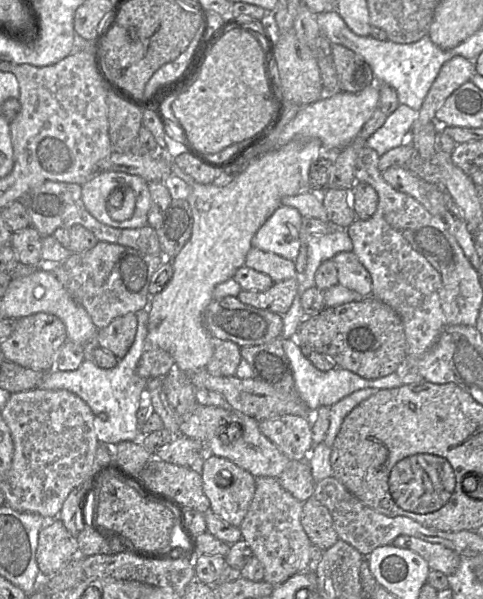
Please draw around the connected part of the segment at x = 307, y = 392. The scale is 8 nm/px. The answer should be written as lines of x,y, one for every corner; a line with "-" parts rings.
283,338
283,347
291,364
295,382
295,391
311,412
319,407
332,406
351,393
364,388
377,390
390,389
402,385
401,372
392,373
382,378
365,379
349,370
335,367
329,371
316,368
302,353
301,345
295,338

